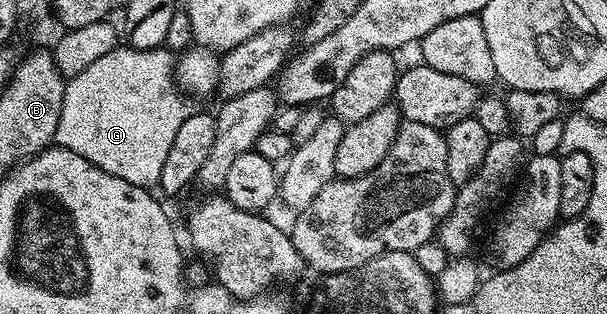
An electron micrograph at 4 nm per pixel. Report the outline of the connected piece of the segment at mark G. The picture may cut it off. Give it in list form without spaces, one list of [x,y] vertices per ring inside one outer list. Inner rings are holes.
[[[128,46],[113,48],[103,58],[98,58],[83,70],[83,74],[68,77],[63,94],[63,110],[59,110],[59,126],[53,139],[56,147],[71,150],[79,158],[87,158],[99,170],[123,178],[140,188],[152,189],[159,185],[159,174],[163,174],[163,162],[178,132],[179,126],[195,110],[190,97],[182,92],[175,75],[175,56],[162,46],[155,50],[135,50]]]

